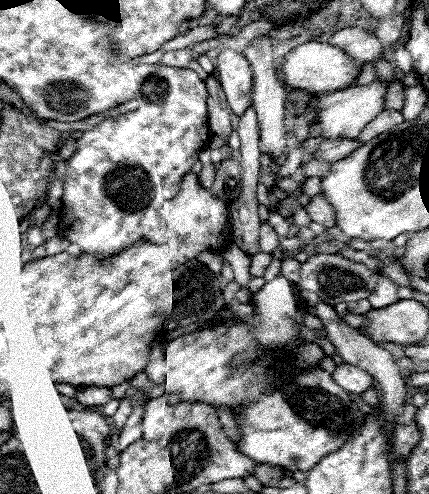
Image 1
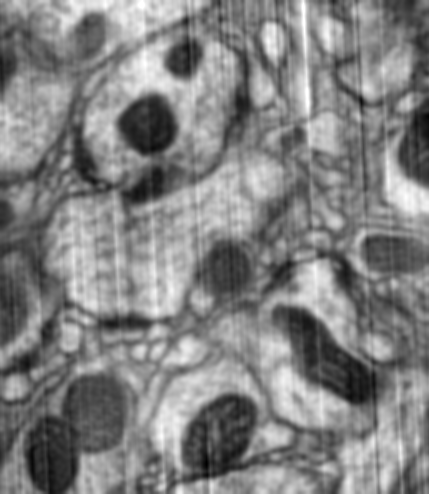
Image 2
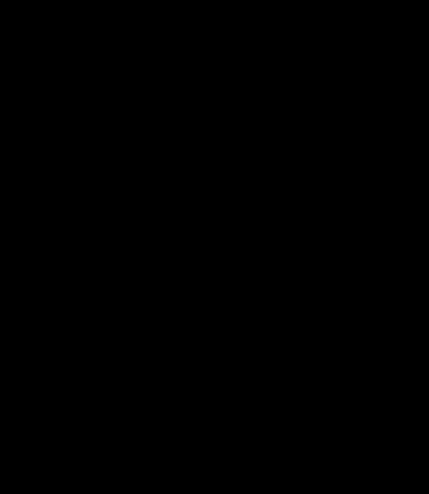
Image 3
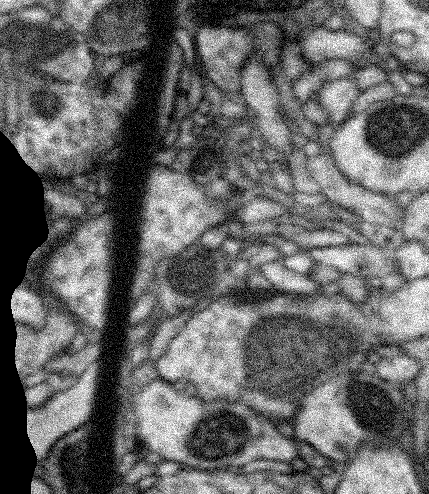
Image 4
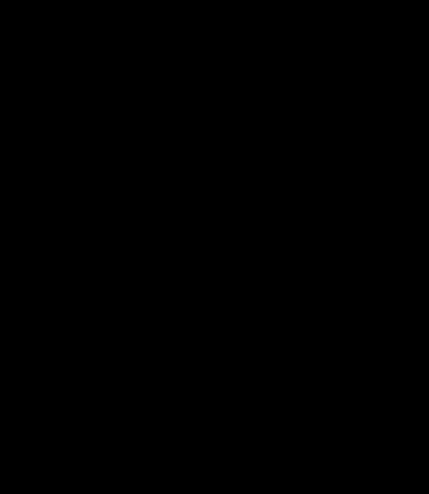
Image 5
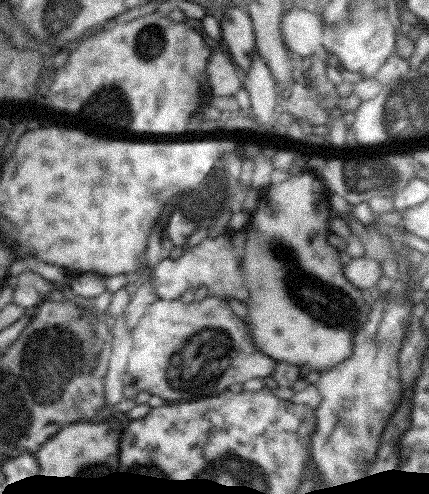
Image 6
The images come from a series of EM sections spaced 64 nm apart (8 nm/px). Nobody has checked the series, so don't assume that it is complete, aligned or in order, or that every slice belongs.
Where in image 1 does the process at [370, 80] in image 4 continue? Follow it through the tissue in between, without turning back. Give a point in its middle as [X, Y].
[395, 97]

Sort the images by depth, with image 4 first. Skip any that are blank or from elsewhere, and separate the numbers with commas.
4, 1, 6, 2

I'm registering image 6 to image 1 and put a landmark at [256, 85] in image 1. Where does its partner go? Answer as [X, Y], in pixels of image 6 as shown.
[265, 48]

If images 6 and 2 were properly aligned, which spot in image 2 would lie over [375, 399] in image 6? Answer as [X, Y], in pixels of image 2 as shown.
[399, 466]

